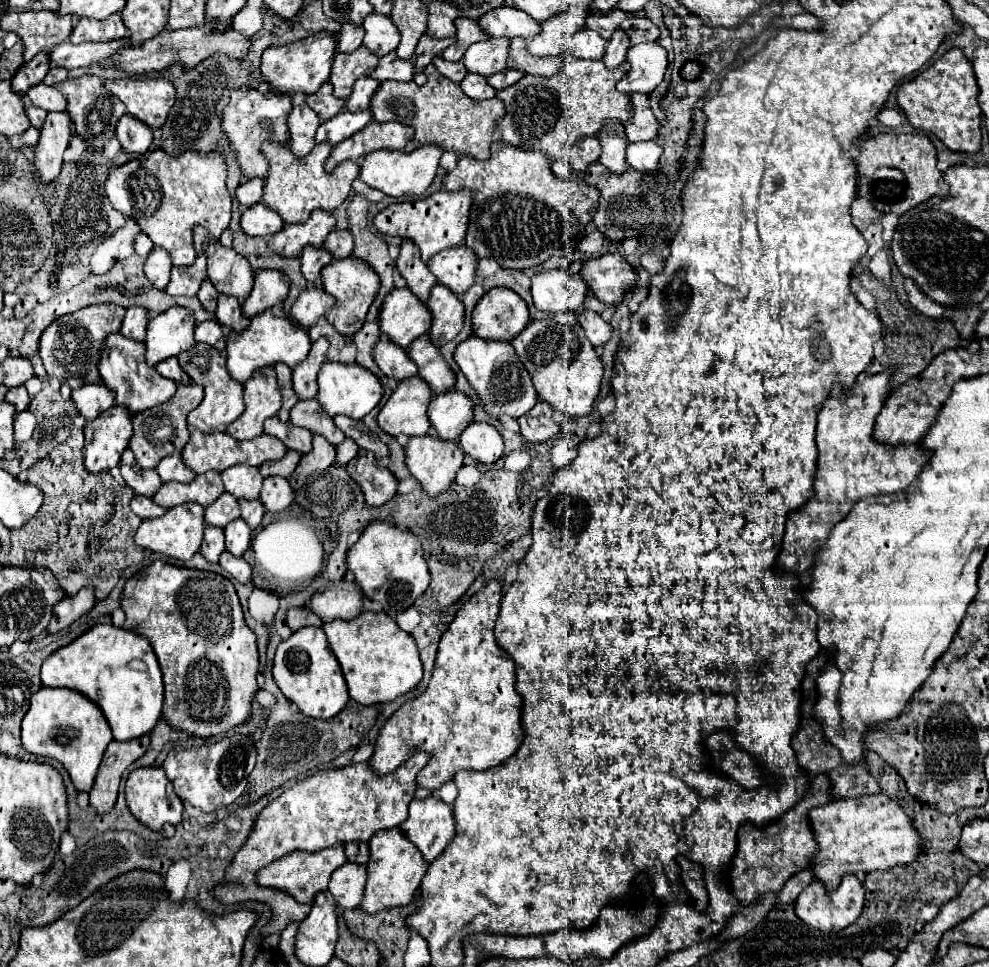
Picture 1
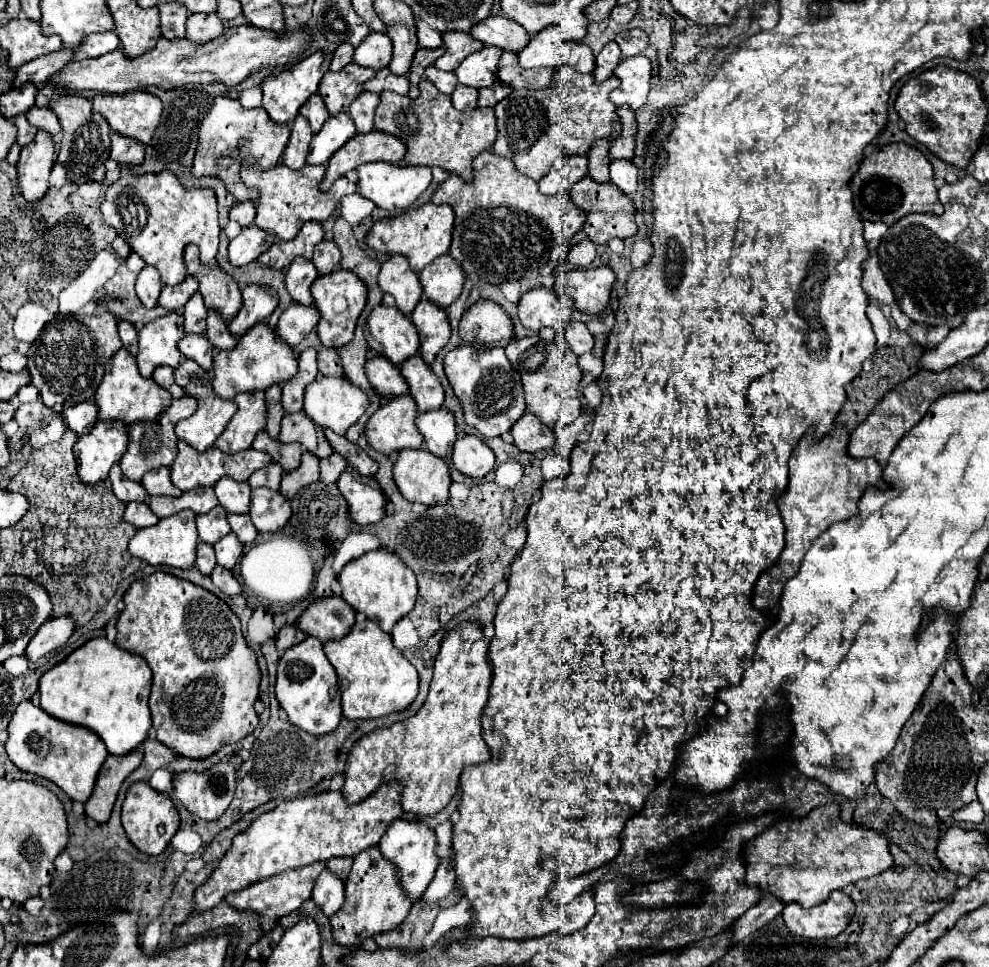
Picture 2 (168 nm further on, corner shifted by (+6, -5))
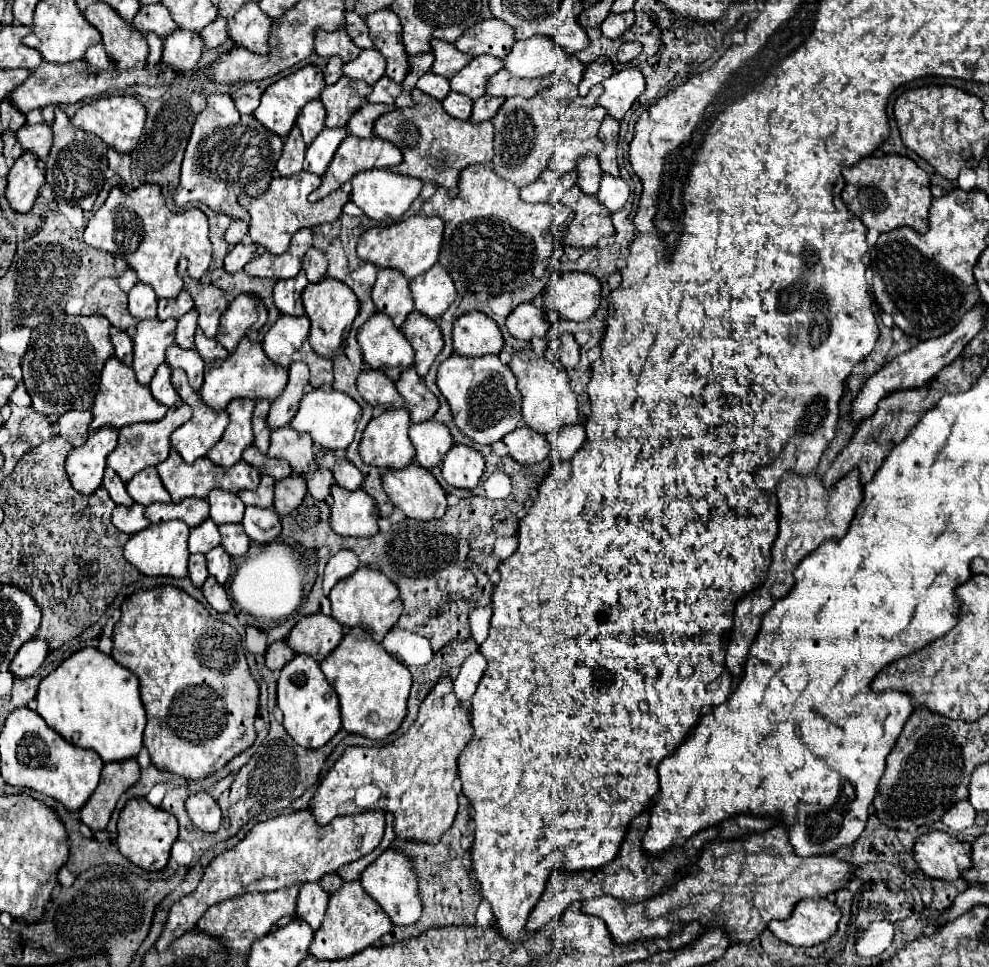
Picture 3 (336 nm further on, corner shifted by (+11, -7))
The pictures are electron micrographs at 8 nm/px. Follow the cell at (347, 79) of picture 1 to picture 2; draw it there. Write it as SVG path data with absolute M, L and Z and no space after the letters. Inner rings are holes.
M356 63L346 65L342 71L332 73L328 71L320 83L320 97L324 99L328 113L330 115L338 115L338 113L346 113L348 105L364 91L364 83L368 79L372 79L376 75L376 71L368 69L368 67L360 67Z

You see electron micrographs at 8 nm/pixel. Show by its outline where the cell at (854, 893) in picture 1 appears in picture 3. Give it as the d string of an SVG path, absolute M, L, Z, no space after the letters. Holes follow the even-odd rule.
M803 899L785 921L771 921L769 929L777 939L795 947L813 947L835 935L841 911L827 899Z

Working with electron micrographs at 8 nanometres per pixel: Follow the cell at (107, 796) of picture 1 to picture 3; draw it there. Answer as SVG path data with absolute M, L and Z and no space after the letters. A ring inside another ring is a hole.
M137 759L107 763L101 771L101 781L89 801L81 807L79 817L91 831L103 831L115 809L117 799L139 779Z

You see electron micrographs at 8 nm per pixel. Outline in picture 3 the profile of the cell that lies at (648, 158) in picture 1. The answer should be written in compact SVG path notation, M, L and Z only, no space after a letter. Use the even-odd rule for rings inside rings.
M603 173L601 177L601 187L597 193L597 199L609 209L609 211L619 211L629 197L629 185L623 177L613 177Z

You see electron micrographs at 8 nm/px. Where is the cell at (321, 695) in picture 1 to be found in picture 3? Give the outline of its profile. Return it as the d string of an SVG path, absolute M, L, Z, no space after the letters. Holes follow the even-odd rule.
M295 655L281 669L277 681L277 707L283 711L283 727L301 747L323 747L341 729L341 713L335 689L329 685L319 663L311 655Z

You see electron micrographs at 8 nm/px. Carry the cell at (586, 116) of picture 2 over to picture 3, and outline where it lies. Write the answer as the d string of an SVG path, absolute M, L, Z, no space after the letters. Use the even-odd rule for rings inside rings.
M561 81L551 85L549 91L537 93L531 99L509 97L491 119L495 125L495 157L493 169L503 179L515 183L517 187L525 187L539 179L543 169L549 165L547 159L553 157L557 145L571 141L575 133L575 149L579 155L599 153L603 149L601 139L597 137L599 125L607 111L597 105L597 97L601 95L601 85L593 87L589 95L581 97L577 93L577 85L571 81Z

